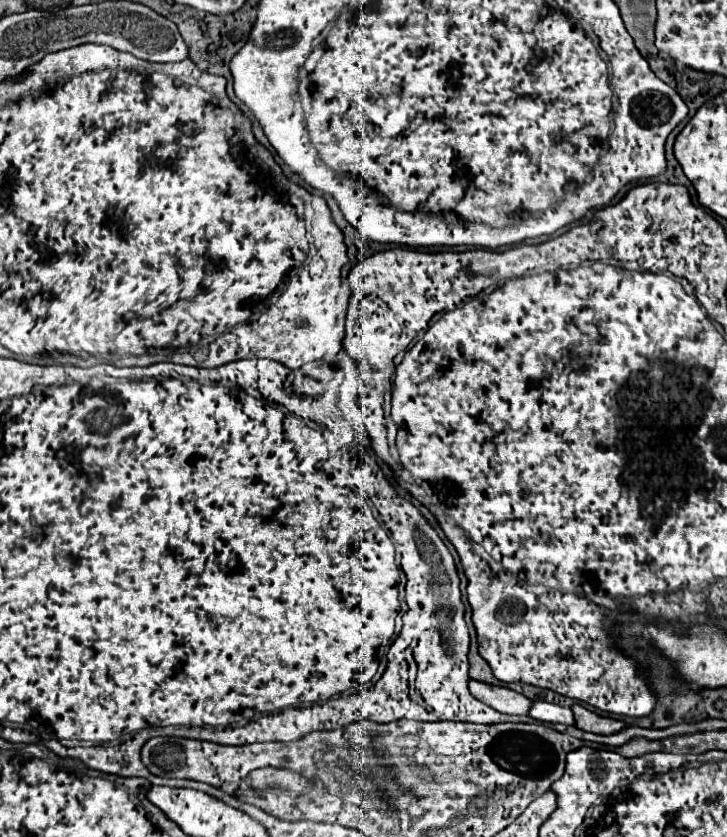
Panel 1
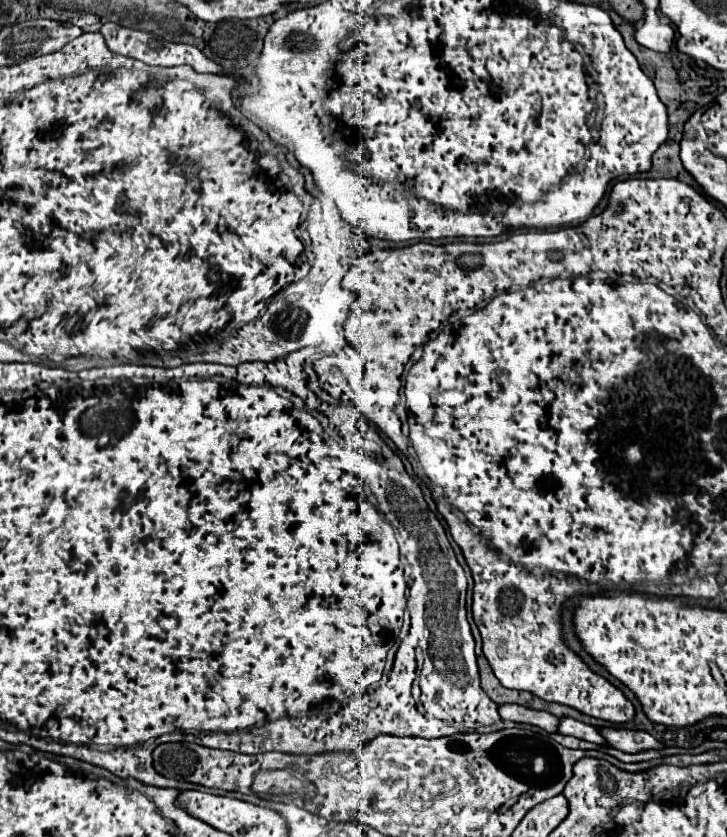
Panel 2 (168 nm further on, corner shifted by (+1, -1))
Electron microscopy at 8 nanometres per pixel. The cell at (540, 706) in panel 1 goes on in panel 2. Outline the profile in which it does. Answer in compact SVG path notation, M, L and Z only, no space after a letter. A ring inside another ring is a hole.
M559 718L559 732L581 738L581 740L587 740L587 742L593 742L593 744L605 744L605 740L597 732L597 728L593 728L589 724L583 724L579 720L573 720L573 718Z

